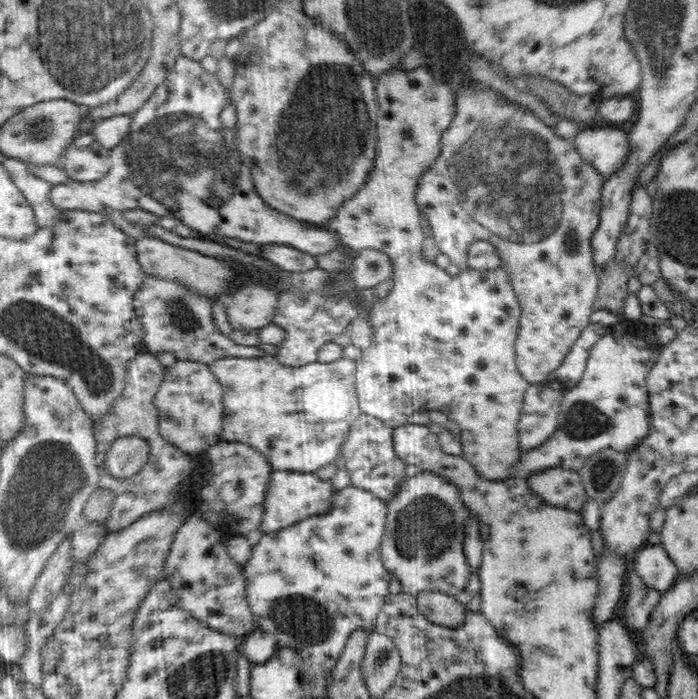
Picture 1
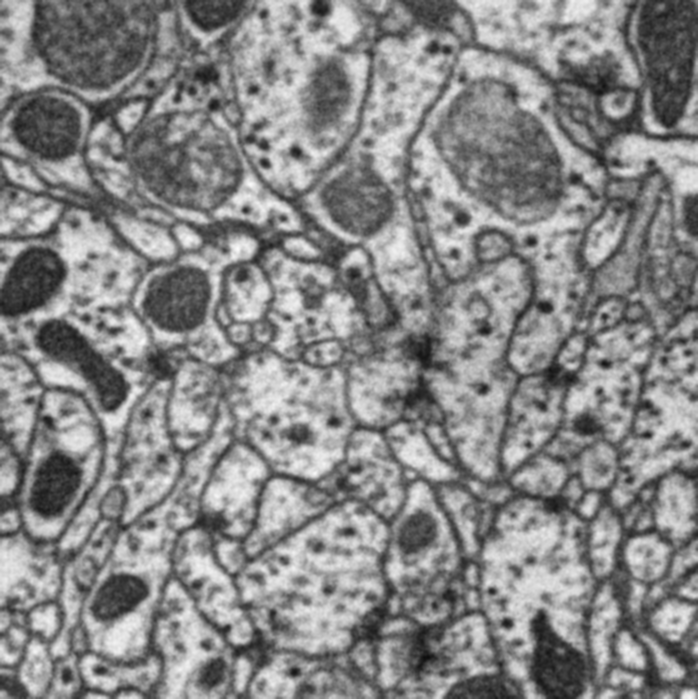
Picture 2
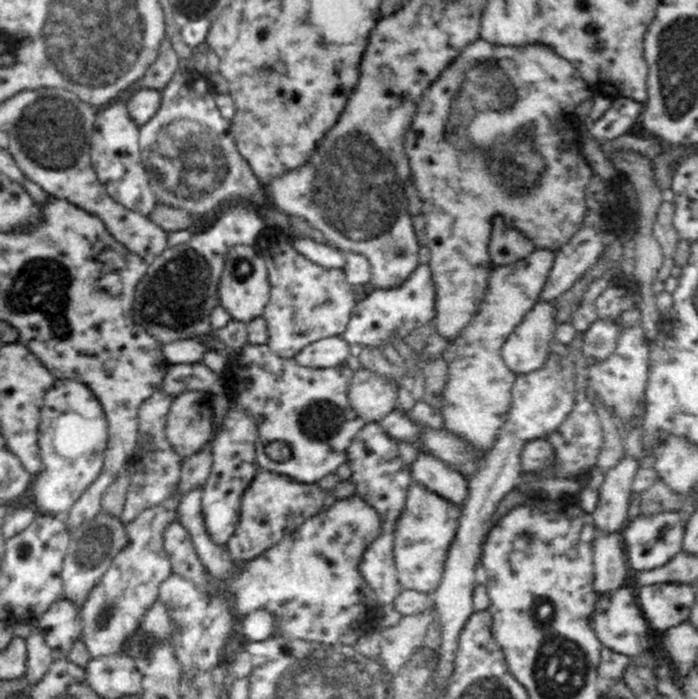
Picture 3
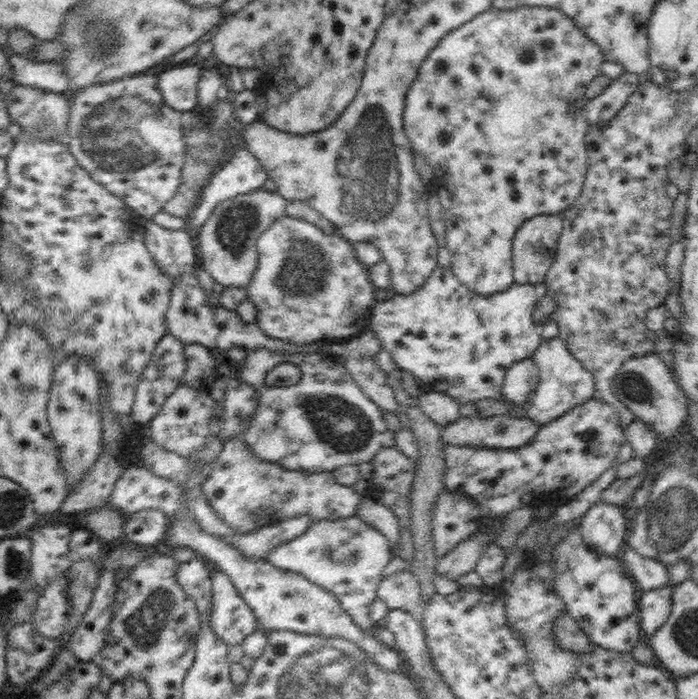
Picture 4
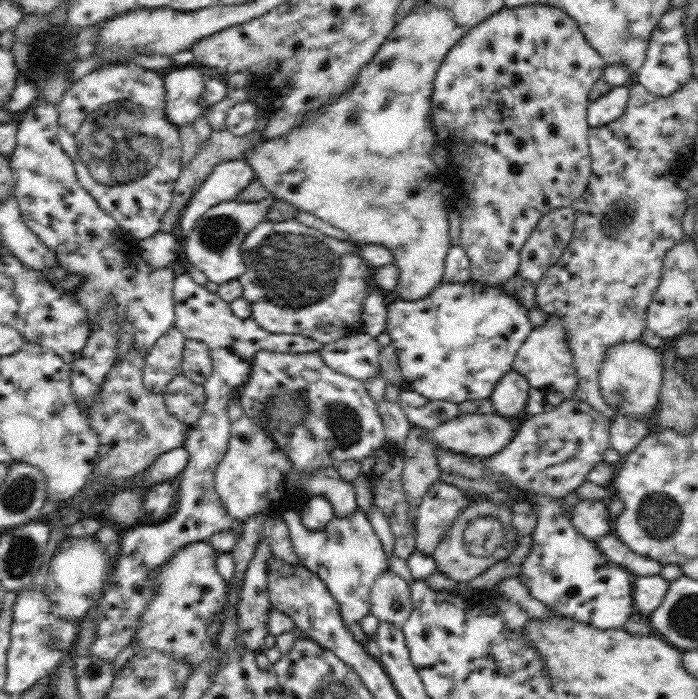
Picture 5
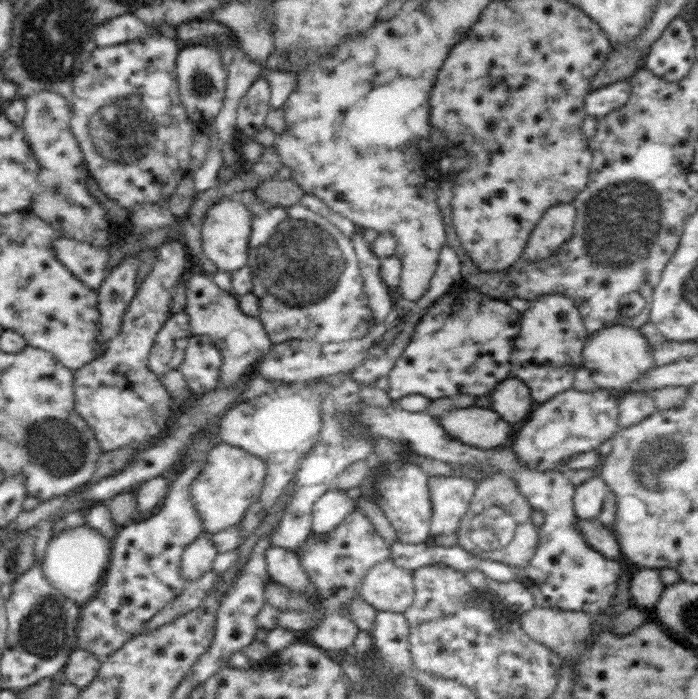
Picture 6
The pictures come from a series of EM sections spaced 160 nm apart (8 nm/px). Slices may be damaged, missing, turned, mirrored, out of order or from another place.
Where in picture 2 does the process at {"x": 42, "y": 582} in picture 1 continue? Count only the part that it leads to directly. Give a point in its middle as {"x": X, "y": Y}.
{"x": 62, "y": 301}

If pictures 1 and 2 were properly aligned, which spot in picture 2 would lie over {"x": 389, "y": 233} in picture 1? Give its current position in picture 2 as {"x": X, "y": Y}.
{"x": 377, "y": 217}

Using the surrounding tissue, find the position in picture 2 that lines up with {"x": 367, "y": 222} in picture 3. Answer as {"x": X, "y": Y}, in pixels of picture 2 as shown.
{"x": 370, "y": 222}

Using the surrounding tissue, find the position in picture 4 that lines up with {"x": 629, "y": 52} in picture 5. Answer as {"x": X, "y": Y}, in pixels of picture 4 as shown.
{"x": 639, "y": 36}

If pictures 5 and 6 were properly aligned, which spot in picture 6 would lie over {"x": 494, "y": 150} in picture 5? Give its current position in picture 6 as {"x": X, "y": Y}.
{"x": 484, "y": 152}

